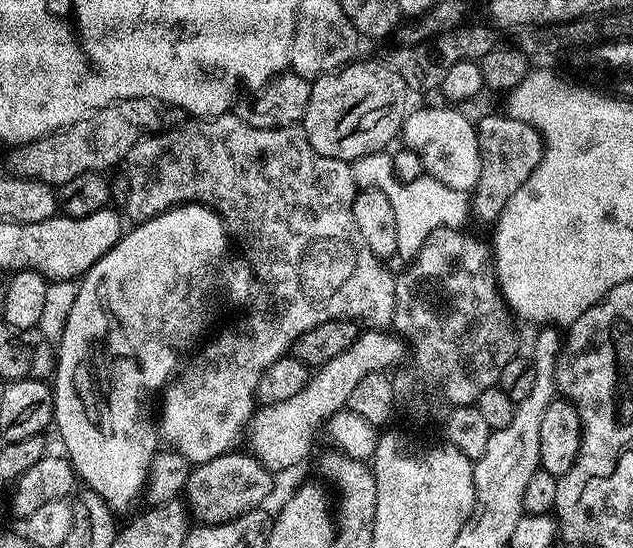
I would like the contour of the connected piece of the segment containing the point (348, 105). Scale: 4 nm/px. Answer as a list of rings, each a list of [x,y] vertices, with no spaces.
[[[351,61],[345,67],[331,71],[329,75],[319,75],[311,82],[308,109],[300,126],[305,131],[312,149],[316,149],[316,153],[324,157],[355,161],[354,159],[362,159],[365,155],[374,155],[377,151],[384,150],[394,138],[399,138],[402,124],[406,122],[408,88],[405,81],[385,62],[358,62]]]

